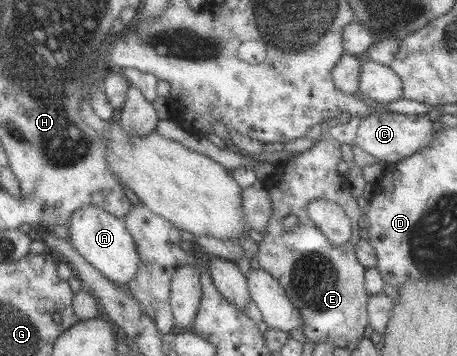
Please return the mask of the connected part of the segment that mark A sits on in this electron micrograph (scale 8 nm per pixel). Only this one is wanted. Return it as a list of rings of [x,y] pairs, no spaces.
[[[100,207],[76,209],[70,221],[70,244],[101,274],[115,283],[128,283],[136,277],[140,254],[125,221]]]

